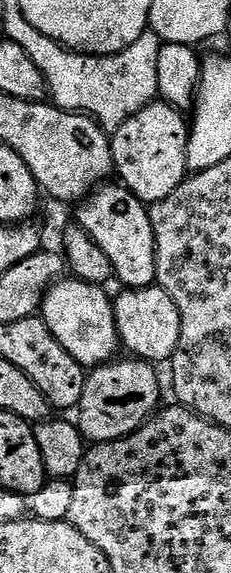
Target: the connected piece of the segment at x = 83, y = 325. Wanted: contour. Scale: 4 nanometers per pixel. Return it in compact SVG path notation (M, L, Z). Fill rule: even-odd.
M74 277L60 278L47 290L43 298L41 318L49 325L49 333L65 345L65 350L85 369L102 367L116 358L115 350L120 350L115 305L112 296L106 295L103 287L86 283Z

